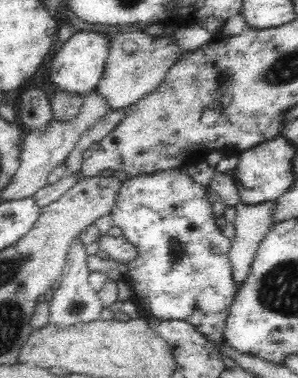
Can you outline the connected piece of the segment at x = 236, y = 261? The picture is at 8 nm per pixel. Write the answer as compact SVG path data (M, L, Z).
M275 200L265 203L247 205L243 202L235 206L235 239L232 241L229 261L235 285L238 288L249 275L251 263L255 259L261 241L273 226Z

